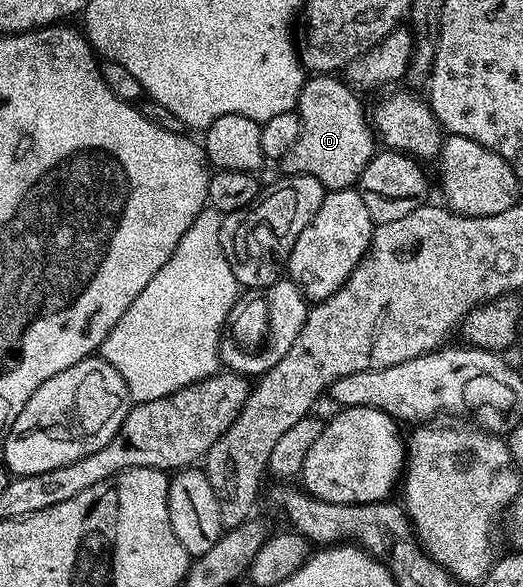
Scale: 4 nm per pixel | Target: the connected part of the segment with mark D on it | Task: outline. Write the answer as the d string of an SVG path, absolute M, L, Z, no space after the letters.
M318 74L309 77L296 101L295 111L300 115L298 140L294 140L294 144L284 154L284 157L279 159L278 166L284 169L281 171L285 175L314 176L314 180L324 185L325 191L353 189L359 183L366 164L378 150L378 139L372 129L369 115L366 113L366 106L364 110L359 97L361 98L361 95L353 87L332 74Z

